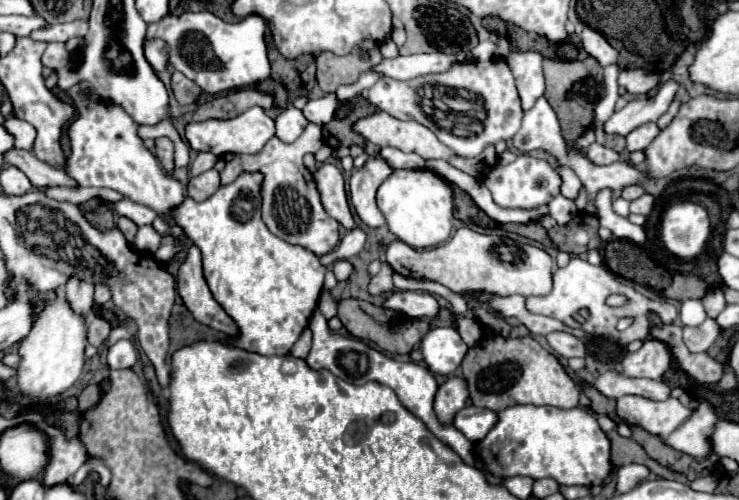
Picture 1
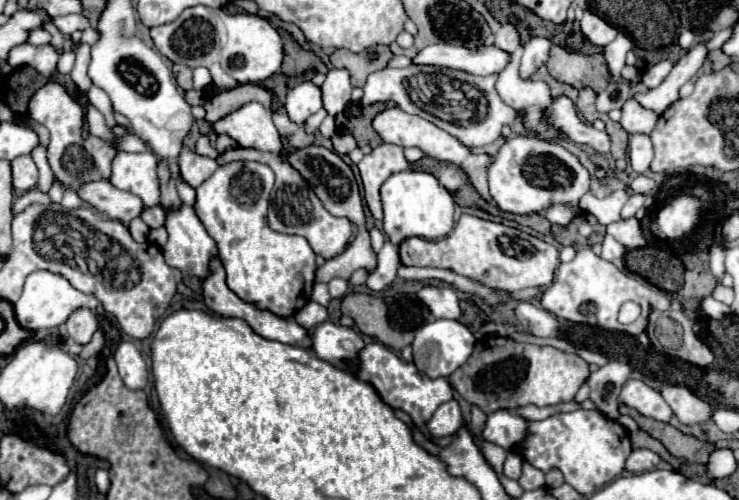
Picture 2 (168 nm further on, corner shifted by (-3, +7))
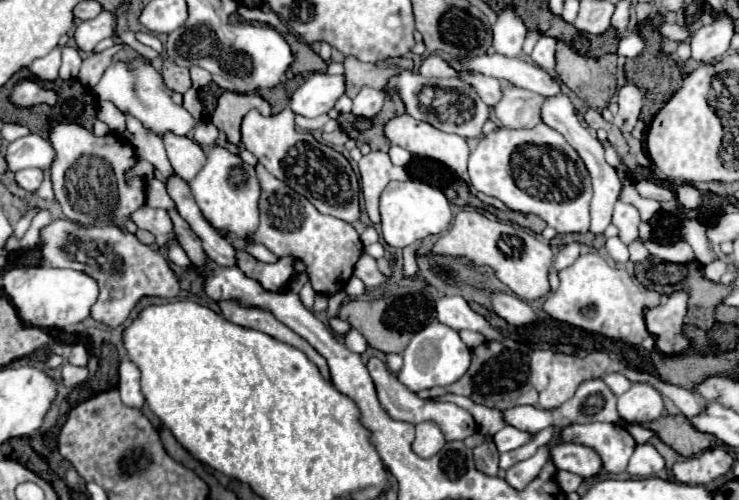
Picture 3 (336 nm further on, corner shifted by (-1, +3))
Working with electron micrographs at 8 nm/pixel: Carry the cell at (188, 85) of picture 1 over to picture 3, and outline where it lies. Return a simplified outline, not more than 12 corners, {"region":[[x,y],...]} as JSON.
{"region":[[163,63],[167,89],[185,93],[191,87],[189,69]]}

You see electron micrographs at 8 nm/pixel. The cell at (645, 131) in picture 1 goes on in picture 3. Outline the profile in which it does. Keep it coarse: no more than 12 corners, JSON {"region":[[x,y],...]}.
{"region":[[635,85],[619,89],[615,125],[631,133],[643,107]]}

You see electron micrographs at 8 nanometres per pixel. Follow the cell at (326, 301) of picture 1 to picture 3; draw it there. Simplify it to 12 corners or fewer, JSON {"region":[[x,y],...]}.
{"region":[[357,329],[347,333],[345,343],[349,349],[361,351],[365,339]]}

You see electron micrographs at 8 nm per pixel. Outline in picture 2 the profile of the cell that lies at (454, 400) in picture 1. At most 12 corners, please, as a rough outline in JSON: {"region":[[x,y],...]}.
{"region":[[457,401],[443,403],[429,419],[433,437],[449,437],[463,415]]}

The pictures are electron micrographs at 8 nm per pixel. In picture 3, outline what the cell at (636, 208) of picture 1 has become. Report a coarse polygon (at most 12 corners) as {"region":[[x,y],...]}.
{"region":[[617,201],[611,223],[629,245],[637,237],[637,207]]}

